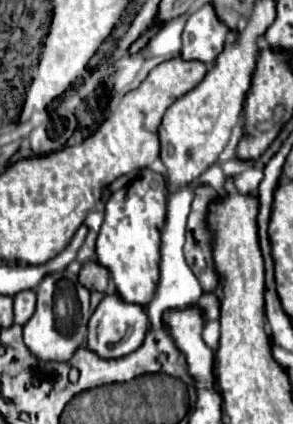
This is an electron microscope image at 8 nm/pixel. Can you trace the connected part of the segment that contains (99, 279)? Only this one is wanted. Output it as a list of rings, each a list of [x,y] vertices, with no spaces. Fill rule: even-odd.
[[[87,262],[79,272],[79,284],[89,288],[91,292],[93,290],[105,292],[105,288],[109,284],[109,272],[103,266],[99,266],[97,262]]]

